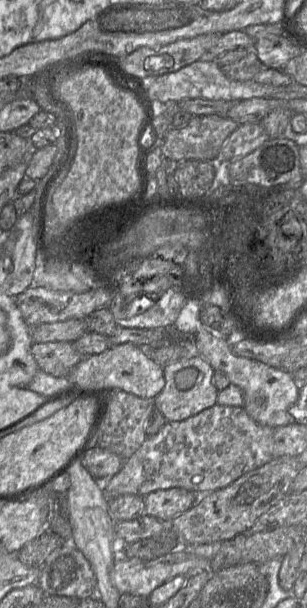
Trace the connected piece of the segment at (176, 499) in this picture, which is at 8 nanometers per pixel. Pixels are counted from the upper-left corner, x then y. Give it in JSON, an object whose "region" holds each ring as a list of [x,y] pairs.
{"region":[[[183,488],[160,489],[144,498],[145,514],[170,523],[195,503],[195,493]]]}

